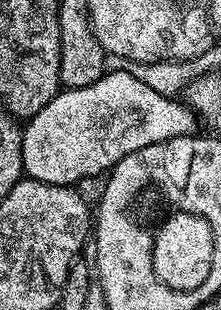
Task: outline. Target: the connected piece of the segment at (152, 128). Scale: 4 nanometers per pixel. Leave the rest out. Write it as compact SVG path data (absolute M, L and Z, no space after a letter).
M109 71L101 79L94 81L94 85L57 91L45 107L38 109L33 119L27 120L22 141L24 175L59 187L76 185L82 177L103 175L111 171L115 163L122 161L122 157L138 149L146 149L146 145L193 134L195 127L192 126L197 126L197 123L198 119L192 108L179 98L168 98L162 93L154 92L149 85L126 71Z

